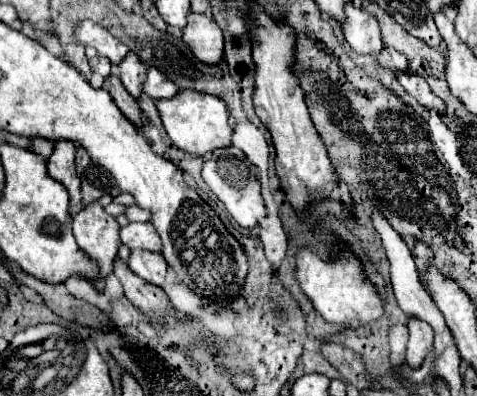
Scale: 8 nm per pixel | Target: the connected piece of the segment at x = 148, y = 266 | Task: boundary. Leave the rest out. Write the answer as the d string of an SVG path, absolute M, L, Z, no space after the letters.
M131 251L129 257L129 267L135 275L145 279L147 283L153 283L157 287L163 285L165 273L167 273L167 263L161 257L161 253L151 253L151 251Z

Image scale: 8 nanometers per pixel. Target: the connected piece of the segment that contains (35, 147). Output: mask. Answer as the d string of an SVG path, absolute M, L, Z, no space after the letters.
M31 139L29 141L29 149L41 157L49 157L53 153L53 141L45 141L45 139Z

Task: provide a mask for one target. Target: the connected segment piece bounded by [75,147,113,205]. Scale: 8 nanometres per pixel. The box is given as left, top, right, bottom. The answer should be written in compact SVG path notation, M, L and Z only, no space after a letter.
M77 147L75 165L77 165L77 175L81 179L83 205L89 205L89 203L97 201L101 195L111 191L113 179L107 175L105 169L101 169L97 163L93 163L89 153L81 147Z

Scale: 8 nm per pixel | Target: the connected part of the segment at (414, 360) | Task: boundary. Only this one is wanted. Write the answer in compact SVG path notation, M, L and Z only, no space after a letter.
M417 317L409 319L407 329L409 329L409 341L405 361L409 367L417 369L421 367L427 353L433 349L433 329L431 325L425 325L425 321L419 321Z

